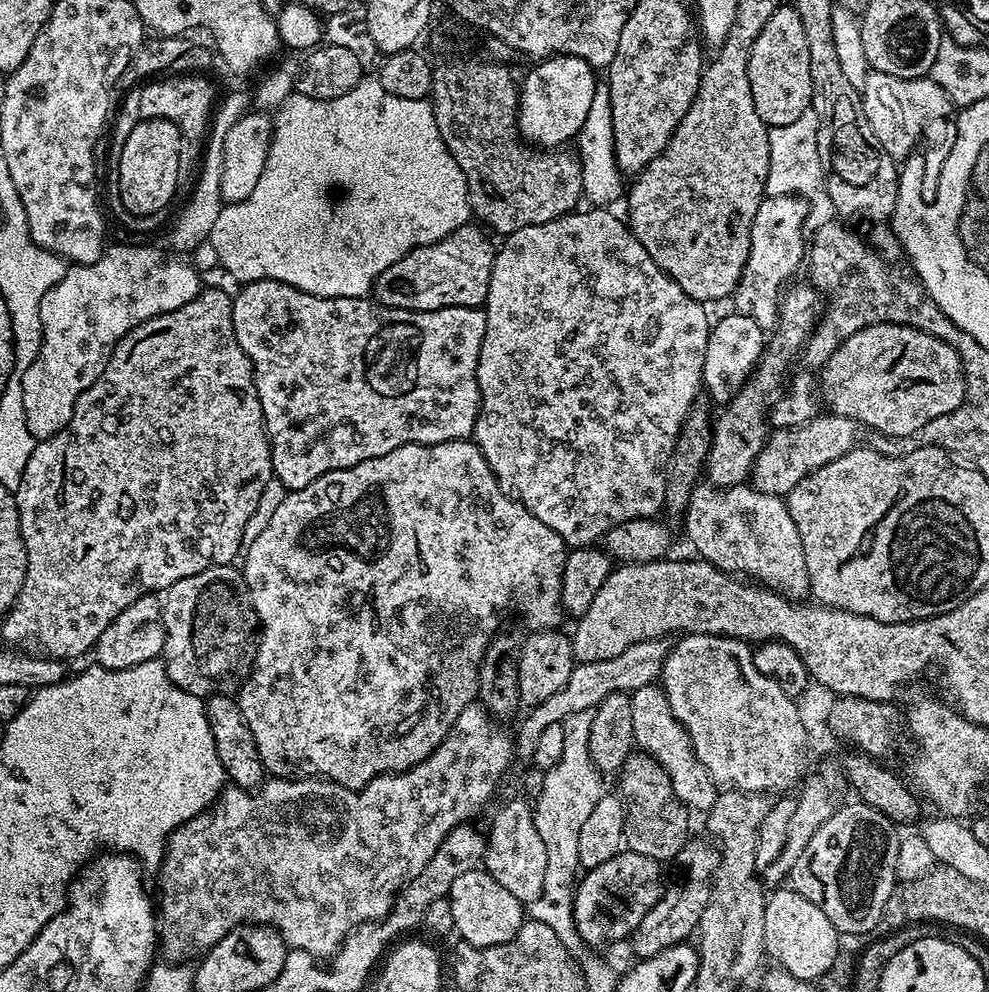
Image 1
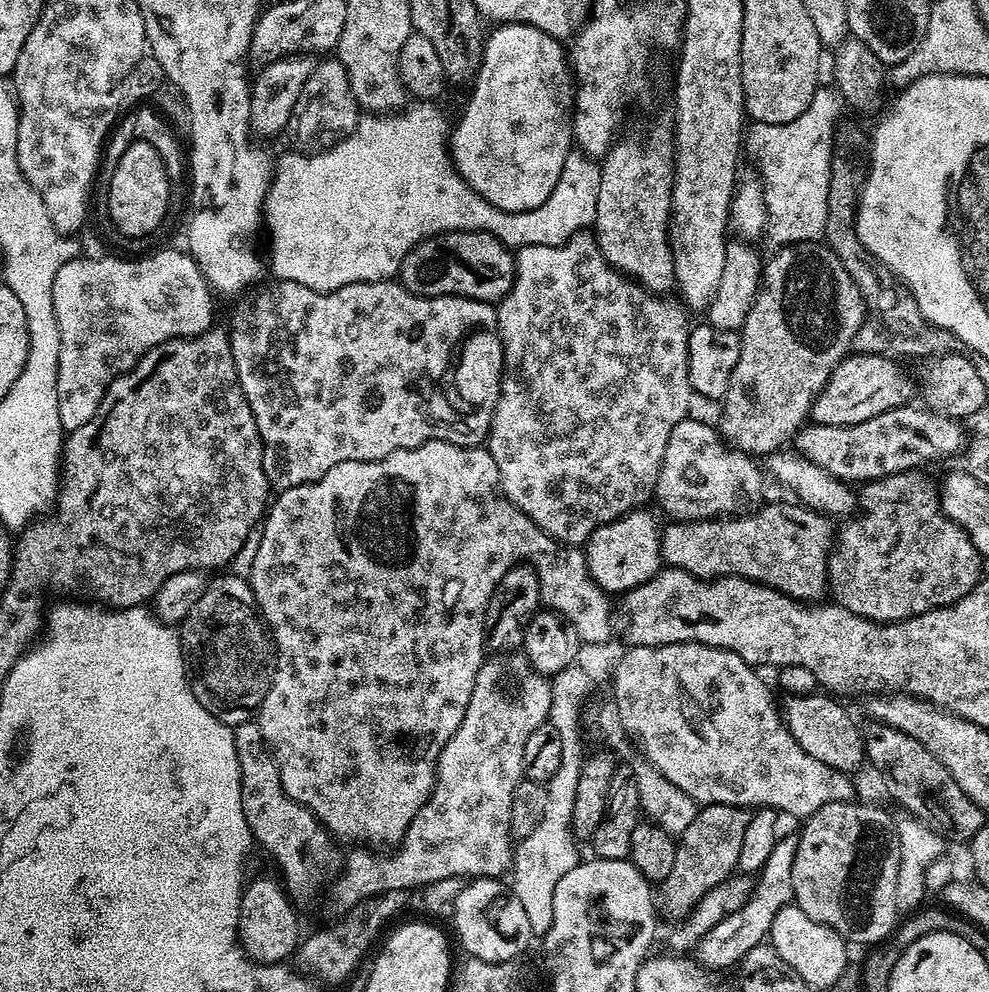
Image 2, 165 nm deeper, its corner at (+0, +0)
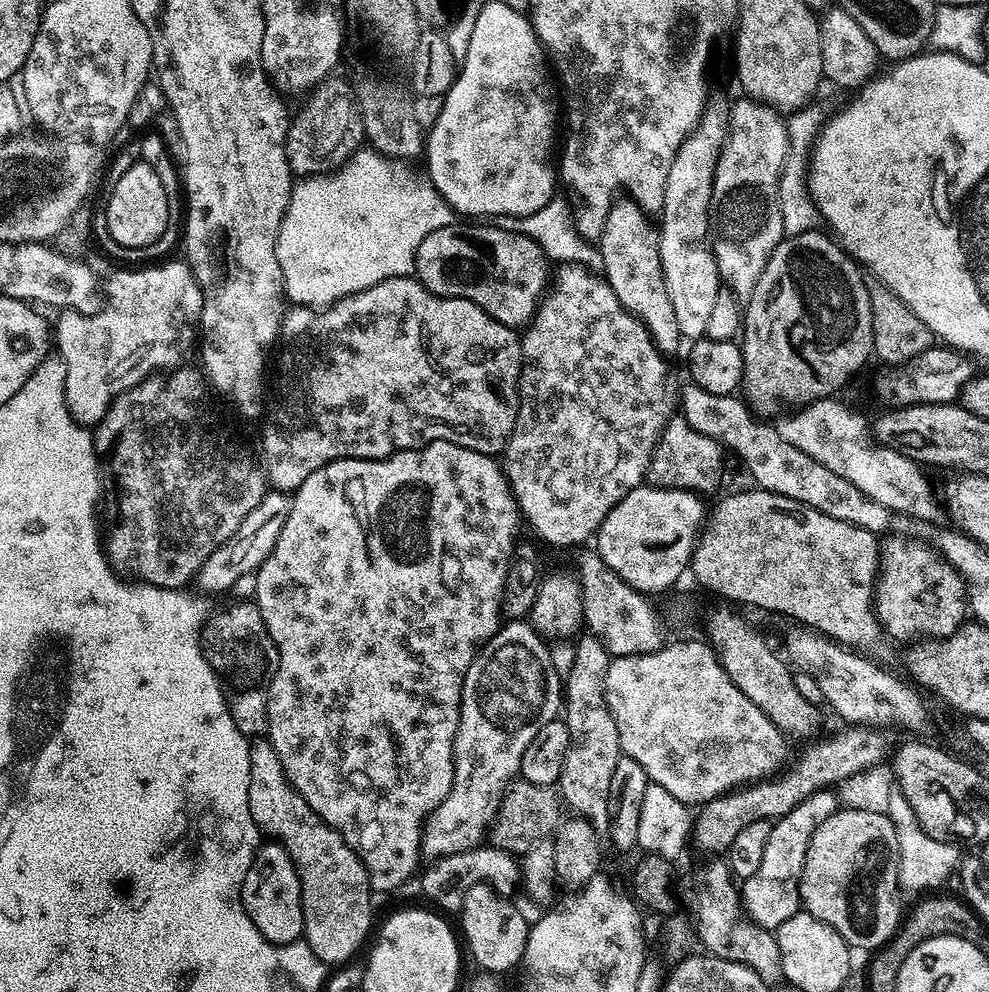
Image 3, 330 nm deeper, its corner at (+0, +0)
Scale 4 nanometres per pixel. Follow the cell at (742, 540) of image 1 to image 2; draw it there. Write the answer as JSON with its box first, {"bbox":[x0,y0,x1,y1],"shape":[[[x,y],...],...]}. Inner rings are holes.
{"bbox":[654,418,766,522],"shape":[[[685,418],[682,422],[678,422],[678,426],[674,426],[674,430],[672,431],[672,433],[670,433],[670,442],[666,442],[666,458],[662,462],[662,470],[658,474],[658,482],[656,483],[656,495],[654,497],[655,503],[657,502],[660,503],[661,510],[664,511],[666,515],[668,515],[668,518],[671,518],[673,521],[676,522],[683,522],[685,520],[710,520],[713,518],[723,517],[725,514],[747,514],[753,511],[753,509],[755,509],[757,505],[759,505],[761,501],[765,499],[765,497],[763,498],[763,496],[764,496],[764,478],[766,479],[766,476],[765,473],[762,471],[762,468],[761,468],[762,473],[760,473],[760,468],[758,465],[756,465],[759,463],[757,463],[757,461],[753,459],[753,457],[747,456],[747,454],[745,454],[744,452],[737,452],[729,448],[728,445],[724,443],[724,437],[720,435],[719,431],[717,431],[717,429],[713,427],[713,425],[711,428],[711,426],[708,425],[707,422],[704,420],[692,420],[692,419],[693,418]]]}

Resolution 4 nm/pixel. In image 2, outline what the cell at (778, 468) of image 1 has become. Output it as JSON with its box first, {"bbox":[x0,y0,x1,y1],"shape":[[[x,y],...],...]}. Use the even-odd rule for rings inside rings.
{"bbox":[794,406,966,482],"shape":[[[905,406],[886,410],[878,418],[866,418],[861,424],[826,426],[809,423],[794,437],[795,451],[815,466],[843,482],[871,482],[899,472],[923,469],[931,460],[944,460],[961,451],[966,444],[966,428],[951,416],[933,412],[927,406]]]}

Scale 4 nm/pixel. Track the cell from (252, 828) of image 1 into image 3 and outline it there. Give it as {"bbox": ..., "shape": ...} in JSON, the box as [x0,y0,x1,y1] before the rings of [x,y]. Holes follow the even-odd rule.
{"bbox":[422,622,562,858],"shape":[[[508,622],[501,627],[500,631],[494,633],[491,638],[477,651],[475,658],[472,660],[470,670],[464,679],[464,689],[460,695],[460,725],[456,731],[456,741],[454,742],[454,782],[450,794],[446,794],[444,801],[436,807],[432,815],[428,817],[428,822],[424,826],[424,842],[422,852],[425,857],[439,858],[449,856],[450,854],[458,854],[465,852],[471,848],[477,847],[485,839],[488,825],[491,824],[492,818],[498,806],[500,799],[504,797],[504,791],[507,790],[509,784],[517,779],[520,771],[520,763],[522,762],[522,754],[526,754],[526,746],[530,746],[530,741],[534,739],[534,734],[538,734],[538,730],[542,730],[542,726],[546,722],[557,719],[558,713],[562,708],[562,677],[554,670],[554,662],[550,658],[550,647],[546,643],[545,637],[541,636],[531,623],[528,622]]]}

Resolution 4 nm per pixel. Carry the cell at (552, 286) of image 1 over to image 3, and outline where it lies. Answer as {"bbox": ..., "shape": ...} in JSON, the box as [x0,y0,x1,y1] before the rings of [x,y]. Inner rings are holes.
{"bbox":[502,262,674,548],"shape":[[[571,262],[565,263],[564,268],[560,272],[560,277],[555,277],[554,288],[556,284],[556,290],[554,292],[549,291],[547,295],[543,297],[540,307],[536,311],[536,319],[532,323],[523,329],[522,339],[520,341],[520,351],[522,353],[523,364],[520,369],[520,413],[516,419],[516,429],[512,431],[512,436],[508,440],[508,446],[502,453],[502,467],[507,475],[508,483],[512,486],[512,495],[516,498],[516,504],[520,508],[520,515],[529,524],[542,539],[548,544],[557,544],[560,548],[568,548],[571,544],[580,544],[583,540],[591,541],[599,532],[602,522],[606,518],[606,514],[610,514],[610,510],[614,510],[614,506],[618,502],[622,502],[622,498],[626,498],[626,494],[630,494],[638,487],[641,487],[645,483],[648,475],[648,467],[652,464],[652,453],[656,451],[656,444],[660,440],[661,433],[664,432],[664,427],[667,426],[668,420],[674,415],[674,408],[672,408],[672,400],[674,404],[674,388],[667,384],[664,379],[668,376],[668,364],[665,357],[662,355],[659,348],[652,340],[652,335],[644,329],[643,324],[632,316],[624,309],[622,302],[618,302],[618,294],[614,294],[614,290],[609,286],[608,281],[604,279],[603,275],[590,272],[586,268],[580,267],[579,264],[573,264]]]}

